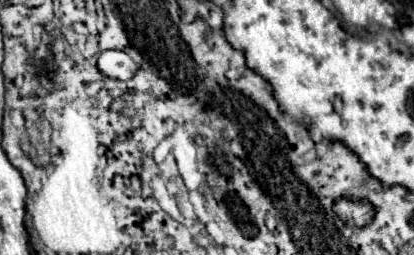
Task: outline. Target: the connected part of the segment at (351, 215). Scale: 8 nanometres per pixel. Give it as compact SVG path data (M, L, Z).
M347 198L339 200L339 204L335 204L335 212L339 212L339 216L343 216L343 220L347 220L347 224L351 224L351 226L363 226L363 224L367 224L367 220L371 220L369 204L351 202Z

